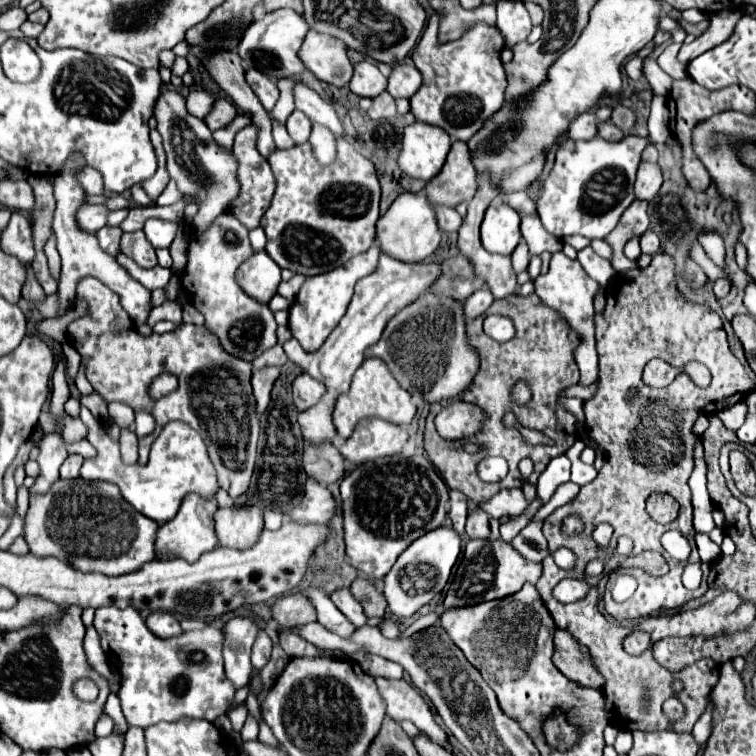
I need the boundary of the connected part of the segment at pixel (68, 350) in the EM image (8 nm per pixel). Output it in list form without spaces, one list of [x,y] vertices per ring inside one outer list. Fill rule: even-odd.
[[[68,342],[62,344],[62,351],[66,356],[66,362],[68,362],[68,374],[70,374],[70,378],[74,378],[81,364],[81,356],[74,346]]]

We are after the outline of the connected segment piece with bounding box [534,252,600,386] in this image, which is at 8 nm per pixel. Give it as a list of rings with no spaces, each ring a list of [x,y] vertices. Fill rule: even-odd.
[[[556,252],[556,254],[552,254],[548,274],[538,276],[534,280],[534,288],[536,288],[536,296],[542,300],[542,304],[552,308],[578,334],[580,342],[574,348],[574,358],[576,358],[576,364],[578,364],[578,370],[580,370],[578,384],[590,386],[598,378],[598,354],[596,354],[596,348],[594,348],[594,322],[592,322],[594,308],[592,308],[592,300],[594,300],[594,294],[600,290],[600,286],[584,272],[584,268],[580,266],[578,260],[570,260],[568,256],[564,256],[564,252]]]

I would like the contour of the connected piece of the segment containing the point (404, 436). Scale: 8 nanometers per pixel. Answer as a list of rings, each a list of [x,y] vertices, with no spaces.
[[[364,418],[356,424],[354,434],[344,440],[338,450],[354,464],[400,454],[408,442],[408,430],[382,418]]]

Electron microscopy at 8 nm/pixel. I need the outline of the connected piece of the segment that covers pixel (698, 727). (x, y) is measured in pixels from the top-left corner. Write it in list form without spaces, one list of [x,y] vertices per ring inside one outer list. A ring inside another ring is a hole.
[[[708,698],[708,706],[706,706],[704,714],[702,714],[702,718],[694,724],[694,730],[692,730],[692,734],[694,734],[694,738],[696,738],[698,744],[706,744],[706,740],[710,738],[712,718],[714,718],[714,702],[712,702],[712,698]]]

